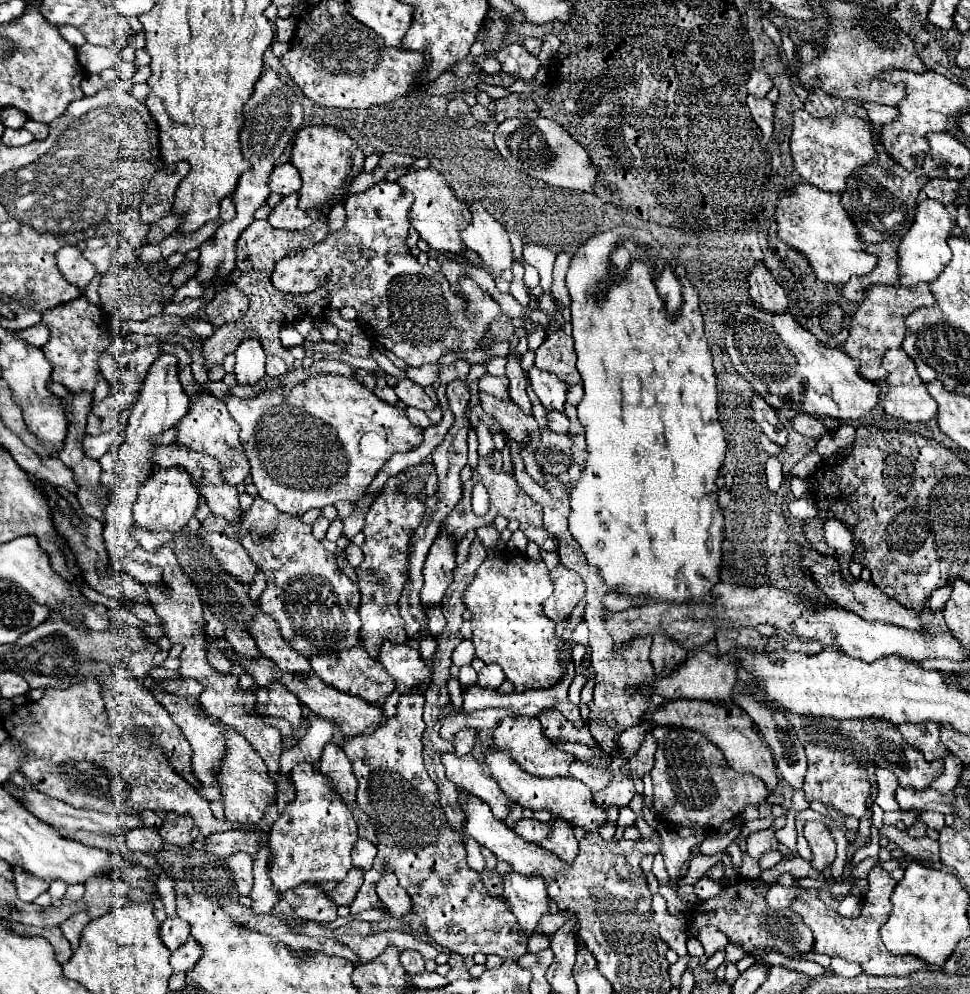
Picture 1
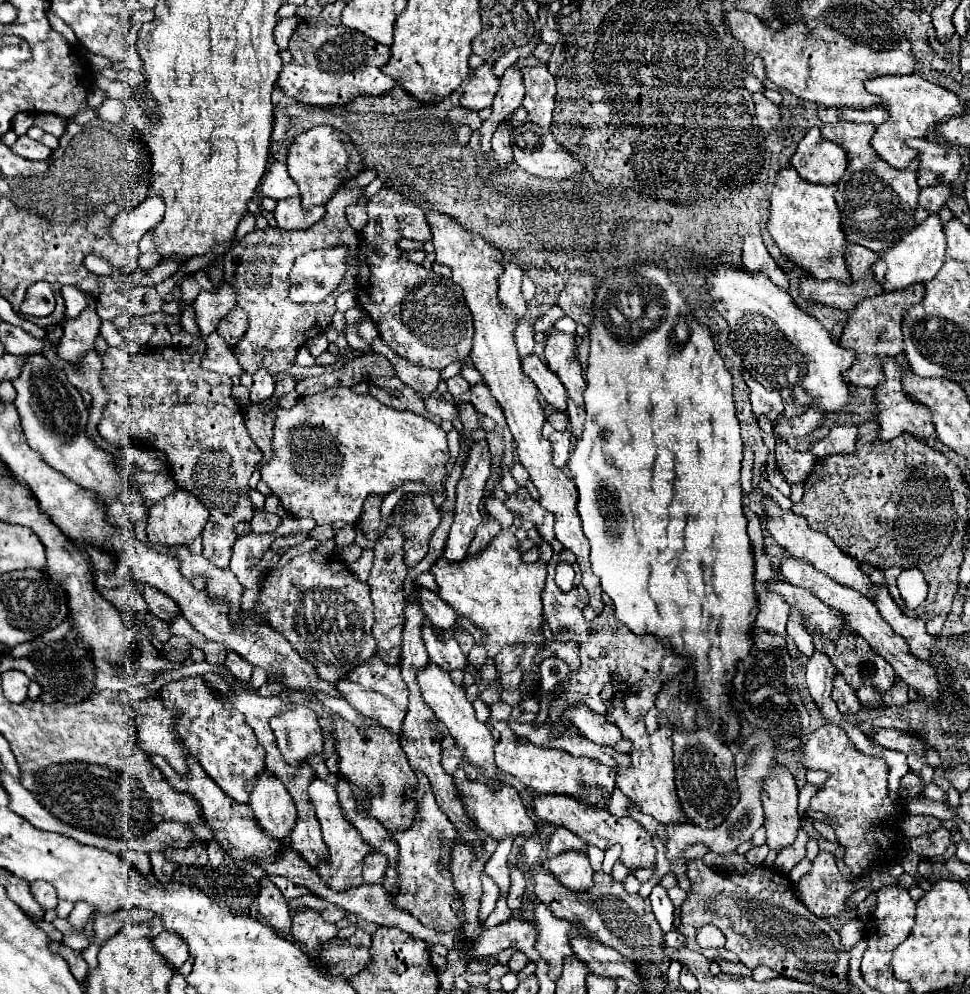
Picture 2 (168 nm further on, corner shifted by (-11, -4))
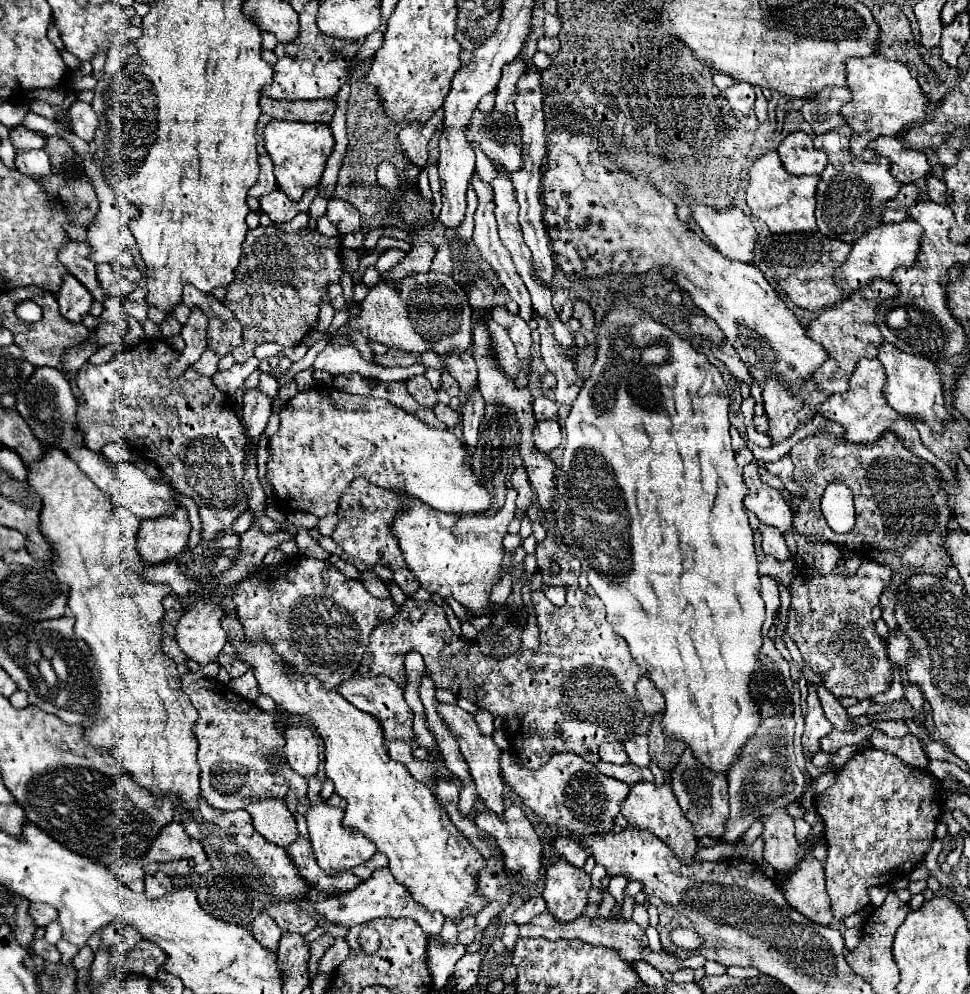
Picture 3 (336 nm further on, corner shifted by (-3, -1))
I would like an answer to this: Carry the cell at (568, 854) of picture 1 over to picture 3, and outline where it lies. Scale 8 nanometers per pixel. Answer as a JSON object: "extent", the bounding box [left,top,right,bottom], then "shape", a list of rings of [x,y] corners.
{"extent":[543,860,591,920],"shape":[[[557,860],[547,868],[543,898],[557,920],[579,918],[587,906],[589,890],[591,876],[567,860]]]}

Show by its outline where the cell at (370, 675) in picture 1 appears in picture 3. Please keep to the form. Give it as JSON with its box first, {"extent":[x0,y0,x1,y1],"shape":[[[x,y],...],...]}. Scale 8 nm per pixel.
{"extent":[337,674,413,740],"shape":[[[353,674],[349,680],[341,682],[341,686],[337,688],[337,692],[349,700],[355,708],[375,716],[385,730],[385,738],[387,740],[413,740],[413,712],[407,706],[405,698],[403,698],[403,690],[397,682],[393,682],[389,676],[371,676],[371,678],[363,678],[359,674]]]}

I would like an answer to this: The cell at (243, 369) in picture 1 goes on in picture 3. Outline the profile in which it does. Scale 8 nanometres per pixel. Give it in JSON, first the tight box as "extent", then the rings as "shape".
{"extent":[243,388,271,444],"shape":[[[249,388],[243,394],[243,418],[249,428],[249,436],[253,438],[253,444],[257,444],[259,436],[263,434],[267,420],[271,416],[271,398],[263,396],[259,388]]]}

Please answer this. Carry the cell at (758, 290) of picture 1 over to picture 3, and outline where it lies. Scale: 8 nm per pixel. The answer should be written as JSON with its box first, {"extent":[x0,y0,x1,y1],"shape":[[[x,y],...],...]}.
{"extent":[691,202,757,264],"shape":[[[691,202],[693,220],[699,224],[707,240],[727,258],[755,264],[755,248],[757,248],[757,232],[751,220],[741,212],[741,208],[715,210],[705,204]]]}

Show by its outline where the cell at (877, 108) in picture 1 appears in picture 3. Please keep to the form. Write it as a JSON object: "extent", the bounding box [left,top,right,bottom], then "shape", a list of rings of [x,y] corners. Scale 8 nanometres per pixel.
{"extent":[801,86,851,134],"shape":[[[829,86],[829,88],[823,88],[815,98],[807,100],[801,112],[805,112],[805,120],[811,124],[815,134],[825,134],[833,128],[847,126],[847,120],[841,114],[841,108],[849,98],[851,98],[851,92],[847,88]]]}

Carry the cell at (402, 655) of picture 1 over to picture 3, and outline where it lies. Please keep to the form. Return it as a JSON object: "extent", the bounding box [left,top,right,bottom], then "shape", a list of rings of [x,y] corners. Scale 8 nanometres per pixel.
{"extent":[437,702,505,816],"shape":[[[437,702],[437,712],[441,716],[441,720],[445,722],[445,726],[449,728],[449,732],[455,736],[459,750],[465,758],[465,762],[469,764],[469,772],[477,784],[477,794],[483,798],[485,806],[489,810],[493,810],[497,816],[501,816],[505,802],[503,802],[503,778],[499,776],[499,756],[501,756],[501,748],[495,744],[493,736],[483,736],[475,716],[471,712],[465,712],[463,708],[459,708],[457,704],[445,704],[445,702]]]}

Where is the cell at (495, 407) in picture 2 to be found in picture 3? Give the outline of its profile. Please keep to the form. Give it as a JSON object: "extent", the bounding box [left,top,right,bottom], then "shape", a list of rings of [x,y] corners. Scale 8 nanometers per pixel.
{"extent":[445,352,477,396],"shape":[[[459,352],[451,354],[445,358],[445,368],[447,372],[459,382],[461,396],[469,396],[475,386],[477,386],[477,366],[475,360],[469,352]]]}

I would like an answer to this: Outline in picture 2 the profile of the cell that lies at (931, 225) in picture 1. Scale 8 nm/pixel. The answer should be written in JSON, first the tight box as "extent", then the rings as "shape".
{"extent":[873,213,945,291],"shape":[[[933,213],[929,215],[923,223],[915,225],[913,231],[903,235],[893,247],[887,247],[885,251],[879,253],[877,263],[873,263],[873,277],[879,281],[879,285],[885,291],[895,291],[895,289],[905,289],[915,283],[929,281],[937,275],[945,255],[945,235],[943,235],[943,223],[941,219]]]}

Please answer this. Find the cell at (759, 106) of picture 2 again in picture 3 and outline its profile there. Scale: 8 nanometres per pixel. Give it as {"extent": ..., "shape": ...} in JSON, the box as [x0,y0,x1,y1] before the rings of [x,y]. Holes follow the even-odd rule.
{"extent":[725,82,756,115],"shape":[[[741,82],[733,85],[733,88],[726,88],[725,100],[733,104],[733,112],[739,112],[748,115],[751,108],[755,108],[756,95],[751,84]],[[737,88],[737,90],[735,90]]]}

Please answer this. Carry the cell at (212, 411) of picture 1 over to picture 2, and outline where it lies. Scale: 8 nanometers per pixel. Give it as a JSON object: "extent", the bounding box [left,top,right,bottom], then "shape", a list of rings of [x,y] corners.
{"extent":[97,337,263,569],"shape":[[[197,337],[193,343],[197,345],[155,347],[137,355],[129,355],[119,347],[109,347],[101,355],[103,361],[101,383],[109,395],[109,403],[105,403],[103,419],[97,429],[99,435],[115,447],[123,447],[123,443],[129,443],[131,439],[139,439],[155,447],[157,451],[165,453],[177,485],[193,493],[209,509],[209,523],[201,533],[203,557],[223,569],[229,565],[231,547],[237,539],[235,525],[239,521],[249,521],[253,515],[253,505],[249,499],[251,487],[247,481],[257,469],[257,463],[261,461],[263,455],[247,433],[241,407],[231,397],[231,387],[233,387],[231,377],[203,371],[199,363],[205,353],[205,341]]]}

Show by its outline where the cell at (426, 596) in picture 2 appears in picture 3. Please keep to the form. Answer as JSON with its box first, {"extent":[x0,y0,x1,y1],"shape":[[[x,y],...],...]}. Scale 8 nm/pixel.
{"extent":[331,478,419,598],"shape":[[[357,478],[351,486],[349,492],[345,492],[345,496],[341,496],[341,504],[337,510],[339,516],[339,524],[335,528],[335,532],[331,534],[331,538],[345,550],[345,554],[349,558],[359,558],[365,564],[383,564],[387,568],[393,570],[393,580],[399,584],[399,588],[405,592],[407,598],[411,598],[419,588],[419,580],[409,572],[405,560],[403,560],[403,552],[397,544],[397,538],[393,536],[393,520],[395,516],[399,516],[403,500],[407,494],[403,492],[389,492],[389,490],[381,490],[373,484],[369,484],[365,478]]]}

